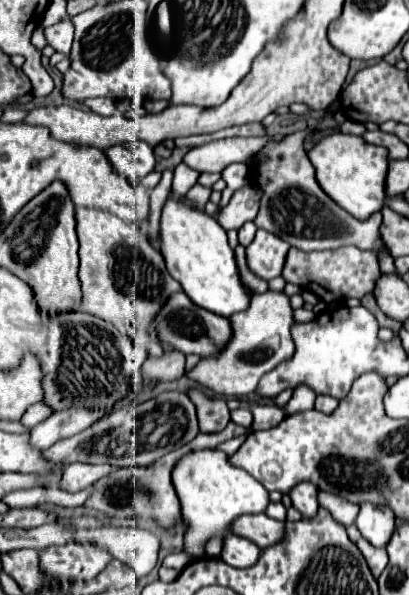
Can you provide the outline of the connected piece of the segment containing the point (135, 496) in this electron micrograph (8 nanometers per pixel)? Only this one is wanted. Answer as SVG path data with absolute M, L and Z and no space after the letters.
M200 432L190 444L156 460L152 468L120 468L120 470L112 472L110 476L102 478L102 482L96 482L96 492L86 500L86 506L94 508L110 518L116 518L118 522L128 522L130 518L154 518L162 526L172 526L174 522L182 522L180 520L180 502L176 498L176 490L170 480L172 468L176 466L176 462L180 458L186 456L186 452L190 454L194 450L216 448L224 440L226 440L226 436L222 432L216 432L216 434Z

